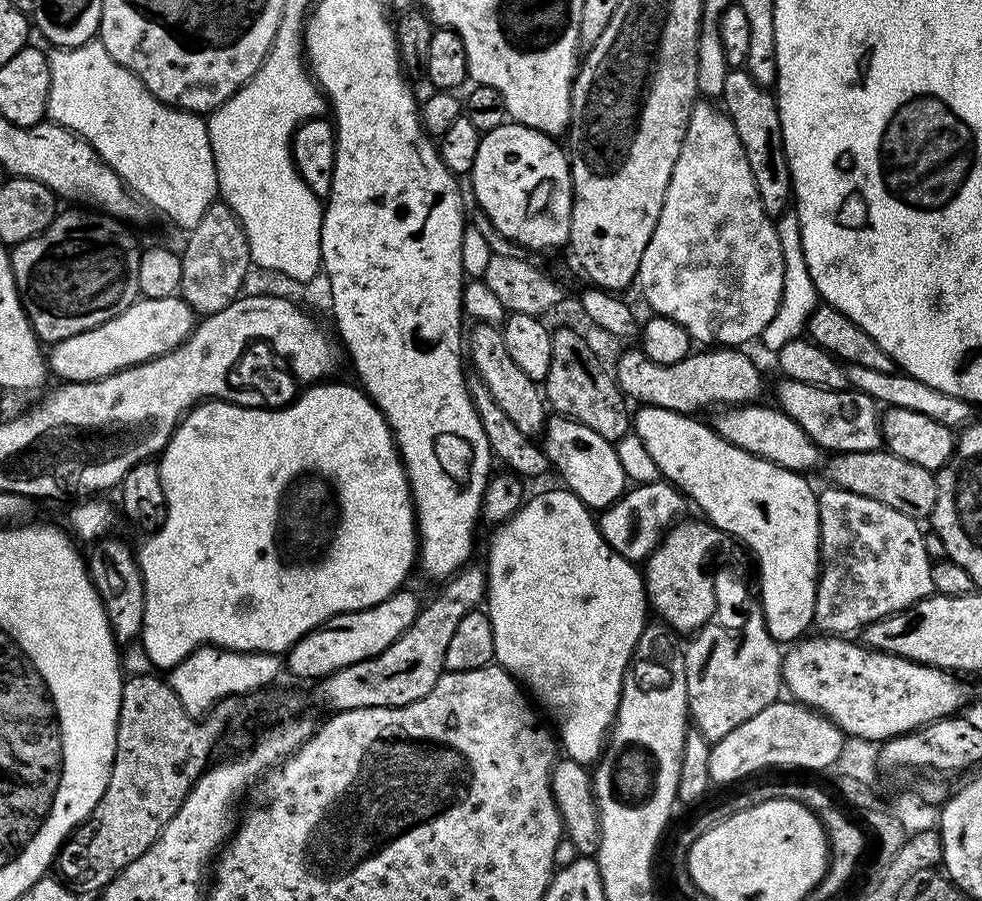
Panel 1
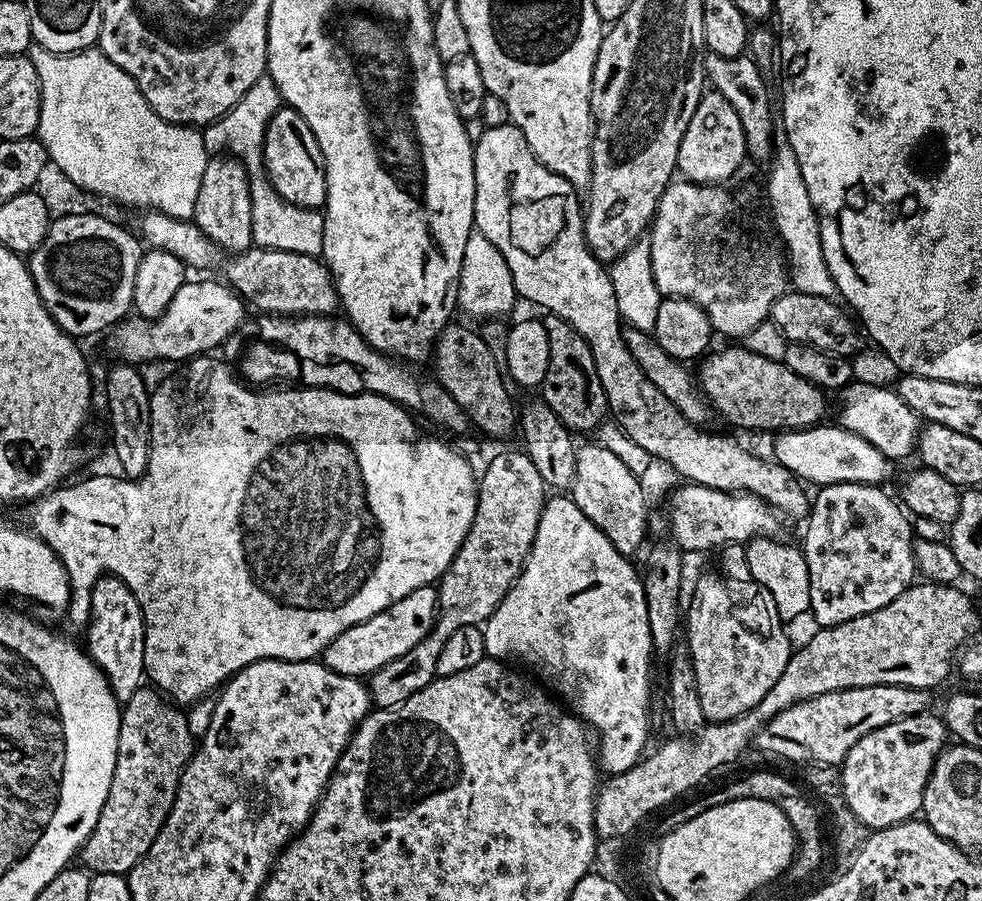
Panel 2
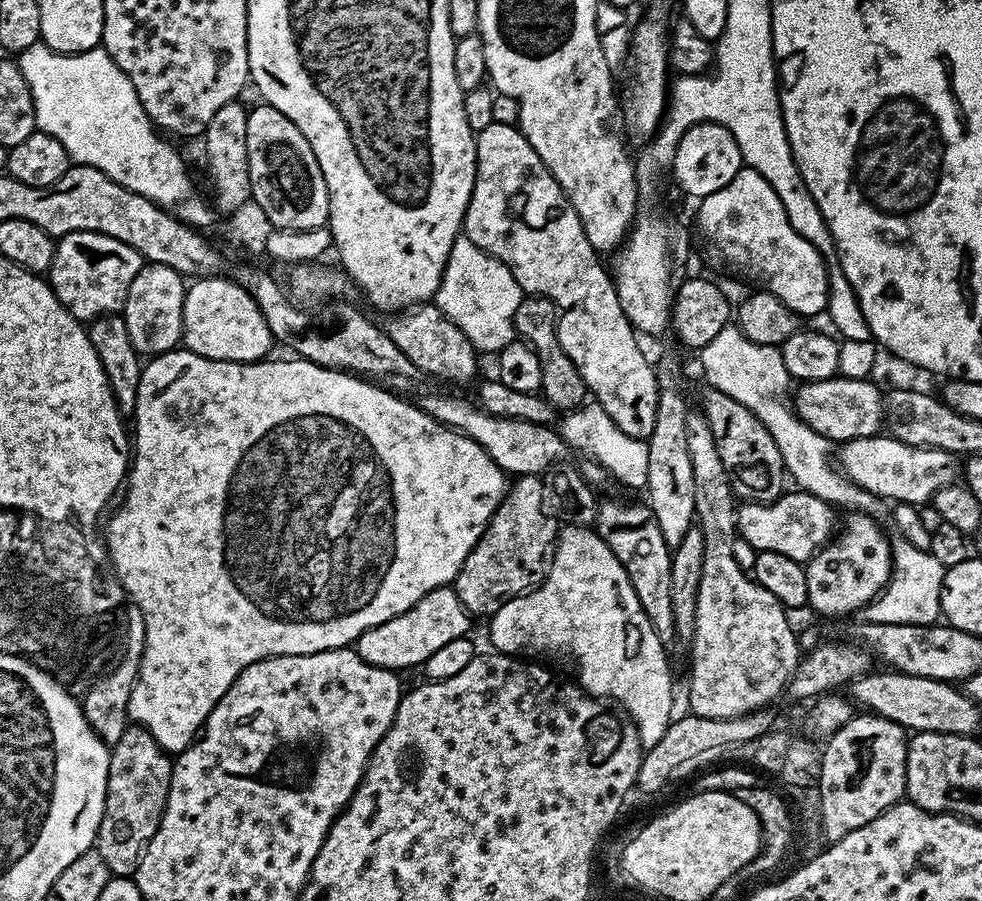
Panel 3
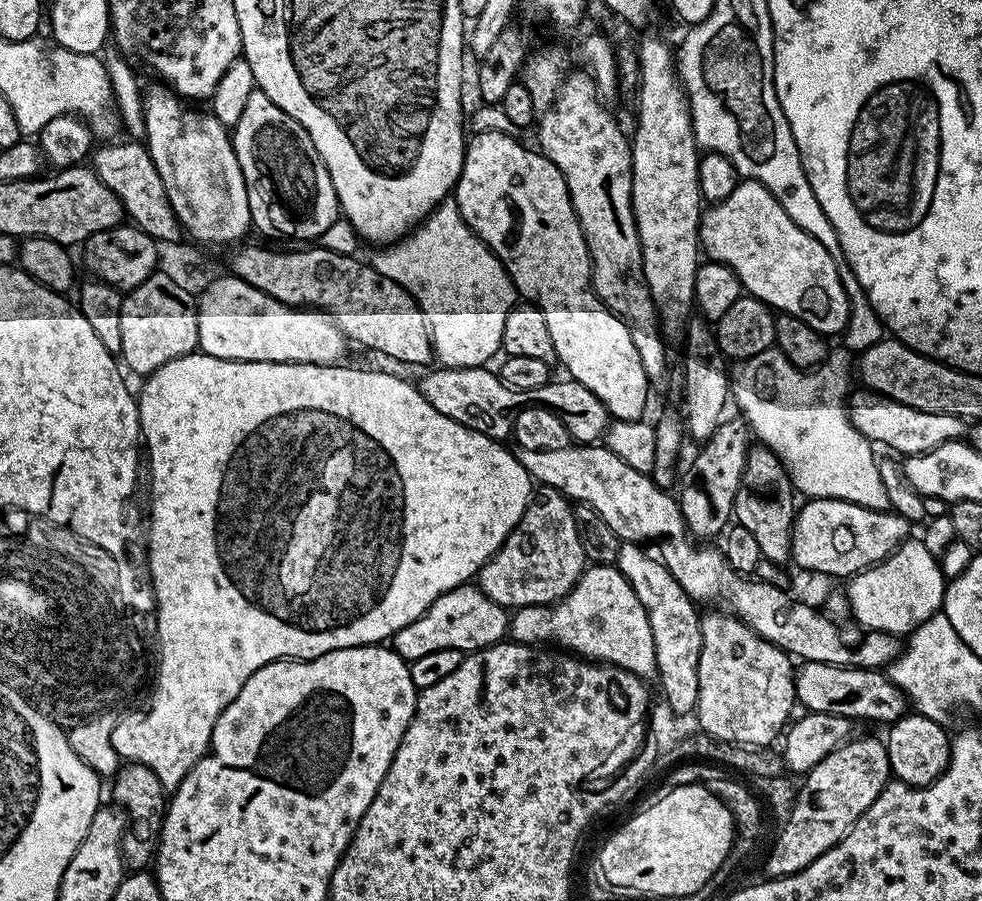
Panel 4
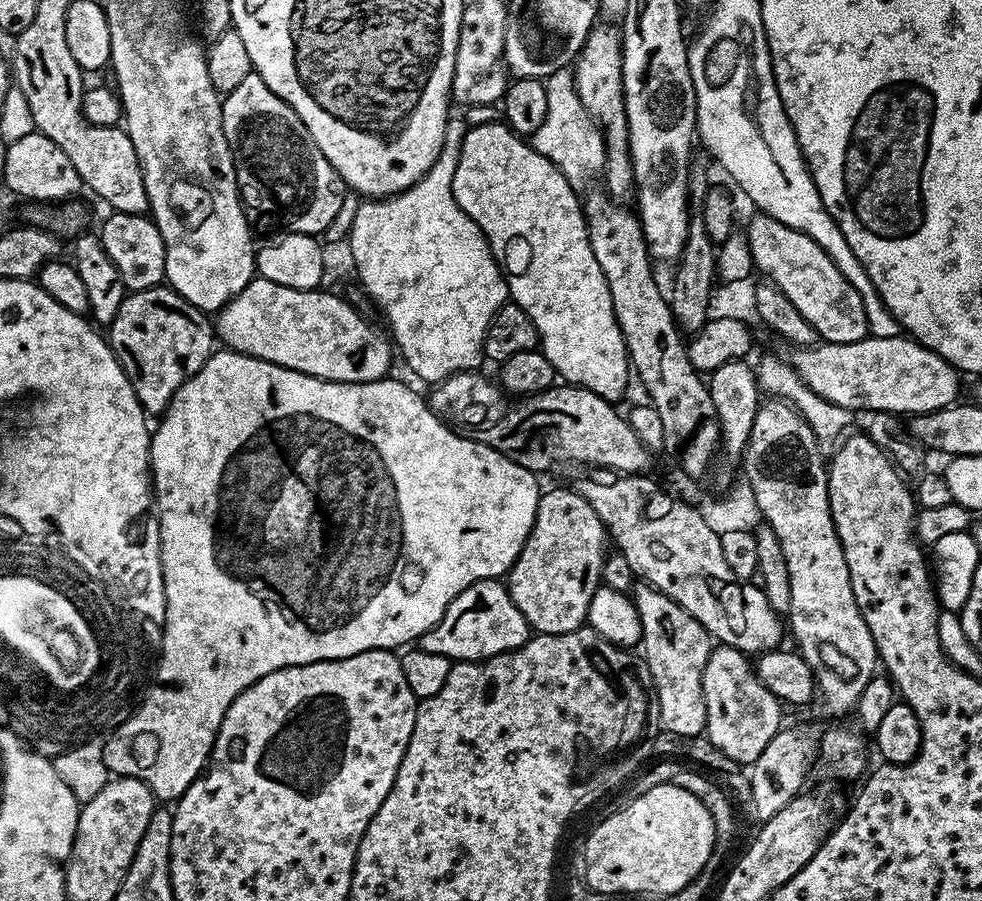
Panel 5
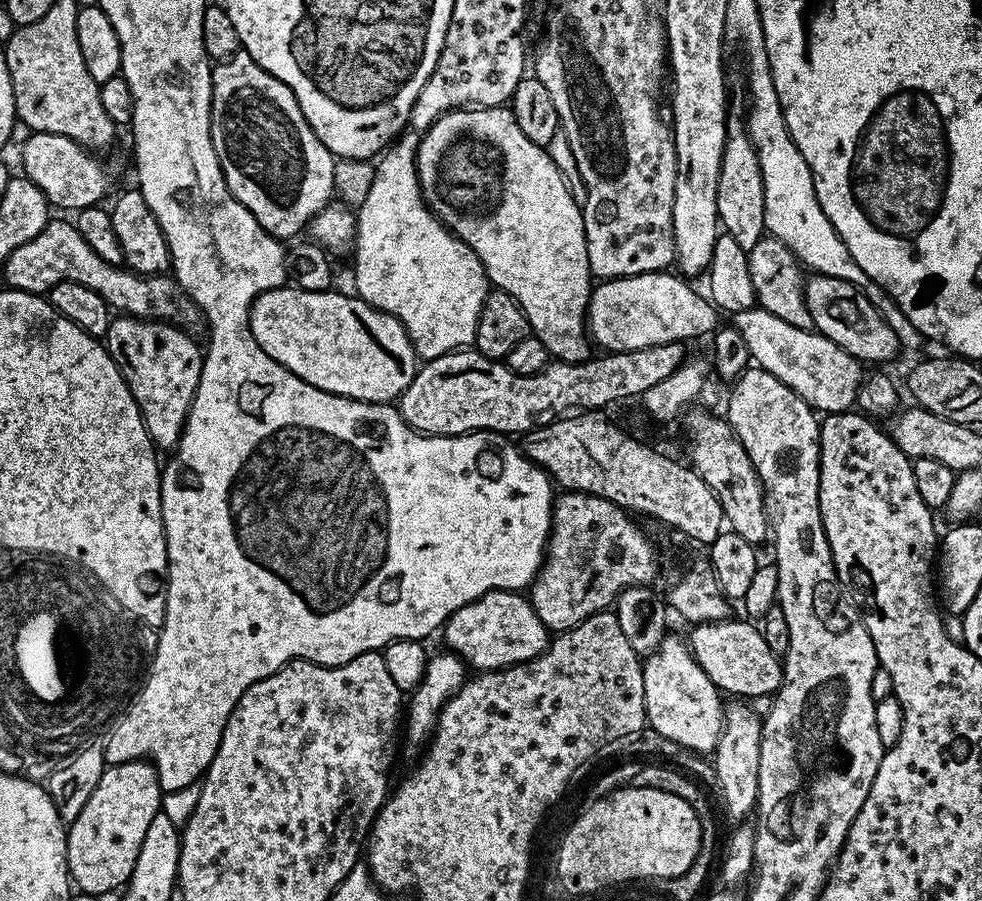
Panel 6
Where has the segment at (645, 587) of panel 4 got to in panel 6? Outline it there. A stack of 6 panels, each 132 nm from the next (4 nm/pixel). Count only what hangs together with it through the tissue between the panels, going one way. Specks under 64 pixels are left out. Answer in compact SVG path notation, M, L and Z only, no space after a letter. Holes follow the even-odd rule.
M669 634L643 661L644 689L646 690L647 727L678 742L682 750L697 754L715 753L720 731L724 728L725 705L720 704L720 689L706 678L706 670L698 666L696 656L688 646L687 639L680 640Z

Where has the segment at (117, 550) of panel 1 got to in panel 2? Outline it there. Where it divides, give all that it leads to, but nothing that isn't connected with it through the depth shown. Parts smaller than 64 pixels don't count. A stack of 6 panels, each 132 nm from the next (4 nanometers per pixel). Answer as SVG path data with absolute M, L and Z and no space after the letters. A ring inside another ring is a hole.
M99 576L90 589L90 619L86 625L86 651L108 680L116 699L123 702L145 683L144 655L148 645L148 629L142 606L126 582L117 576Z

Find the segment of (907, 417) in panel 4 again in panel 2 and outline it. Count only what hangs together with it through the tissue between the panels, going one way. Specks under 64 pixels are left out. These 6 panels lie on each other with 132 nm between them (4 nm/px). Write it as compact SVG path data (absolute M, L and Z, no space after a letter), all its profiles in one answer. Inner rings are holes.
M746 346L709 351L699 361L698 388L705 400L728 424L736 428L810 428L824 416L825 393L818 386L798 378L783 360L771 360Z

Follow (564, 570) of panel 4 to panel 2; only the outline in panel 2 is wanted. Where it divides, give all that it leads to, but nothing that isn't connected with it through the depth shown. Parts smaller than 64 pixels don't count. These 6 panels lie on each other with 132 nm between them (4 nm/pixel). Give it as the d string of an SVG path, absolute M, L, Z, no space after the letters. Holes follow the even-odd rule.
M523 450L498 453L485 466L484 473L482 471L479 473L474 522L462 546L456 551L455 558L438 581L436 623L433 624L427 638L418 642L418 646L414 646L414 650L406 650L406 654L394 658L394 662L386 662L386 666L372 673L367 686L376 708L393 708L396 704L406 702L406 698L418 694L418 690L422 690L430 681L437 679L438 654L442 654L446 638L450 638L450 634L454 634L454 630L459 630L461 626L483 625L484 621L490 618L490 614L494 614L494 610L502 602L502 598L506 598L506 594L524 568L528 551L534 542L534 534L538 530L538 518L544 509L545 499L546 485L542 474L538 474L534 462L530 462L528 453Z

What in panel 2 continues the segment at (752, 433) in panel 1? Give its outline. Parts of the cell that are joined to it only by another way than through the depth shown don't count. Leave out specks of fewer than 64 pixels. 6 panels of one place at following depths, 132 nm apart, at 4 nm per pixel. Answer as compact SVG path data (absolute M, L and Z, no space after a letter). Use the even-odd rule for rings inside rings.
M821 422L810 428L789 428L775 433L776 456L775 463L780 464L787 472L791 472L797 480L823 486L825 484L875 484L883 485L883 480L892 476L893 461L887 460L882 450L874 450L870 442L864 438L858 438L858 434L850 434L850 430L840 427L839 423Z

